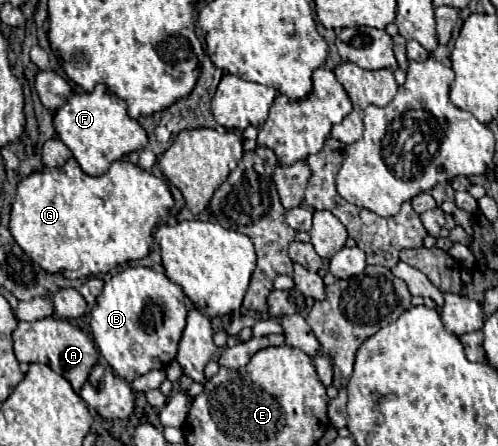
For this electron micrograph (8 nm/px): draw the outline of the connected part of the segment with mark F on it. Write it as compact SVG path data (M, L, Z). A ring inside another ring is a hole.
M96 86L94 92L74 94L56 114L54 114L54 128L58 138L70 148L72 156L80 164L80 168L90 176L102 176L112 162L120 160L122 156L142 150L148 144L144 128L128 116L126 102L112 94L106 86Z

